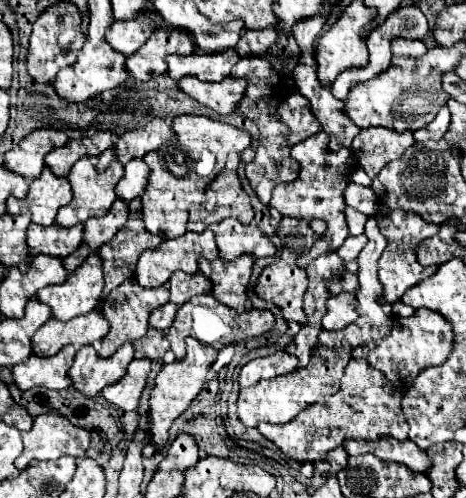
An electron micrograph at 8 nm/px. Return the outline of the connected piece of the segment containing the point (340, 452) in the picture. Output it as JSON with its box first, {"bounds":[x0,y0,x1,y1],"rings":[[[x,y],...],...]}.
{"bounds":[327,446,349,468],"rings":[[[339,446],[339,448],[335,448],[335,450],[331,450],[331,452],[327,454],[327,464],[335,464],[337,468],[345,468],[347,456],[349,456],[349,454]]]}

